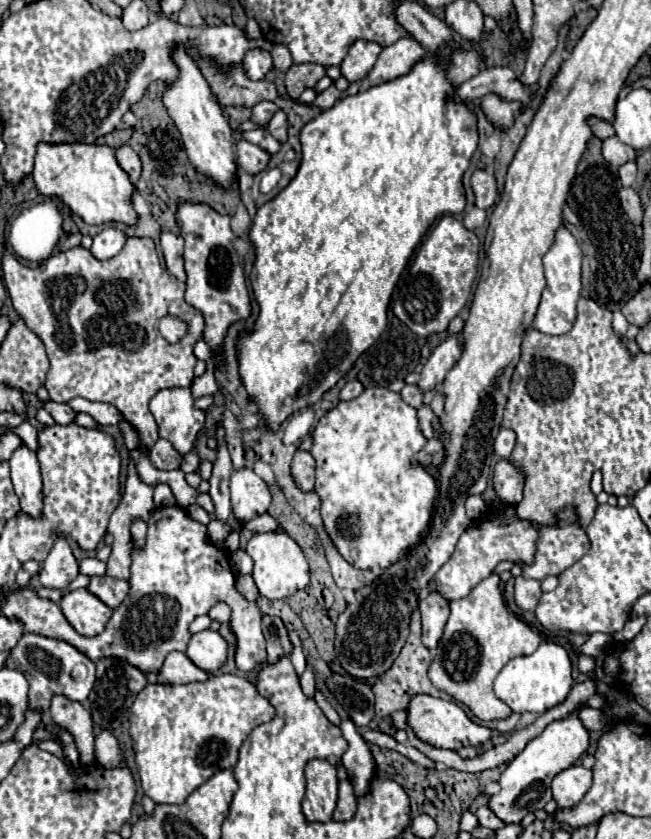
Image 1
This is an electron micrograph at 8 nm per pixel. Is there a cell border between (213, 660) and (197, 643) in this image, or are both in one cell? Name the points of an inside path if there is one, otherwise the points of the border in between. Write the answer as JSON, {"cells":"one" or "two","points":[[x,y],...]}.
{"cells":"one","points":[[203,652]]}

